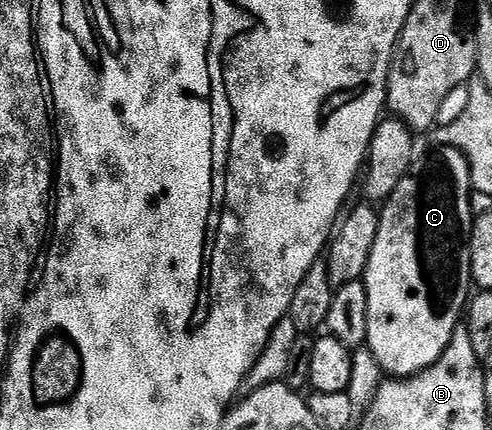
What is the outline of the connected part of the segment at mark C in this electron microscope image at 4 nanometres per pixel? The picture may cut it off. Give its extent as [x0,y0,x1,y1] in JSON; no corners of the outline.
[363,146,474,378]

